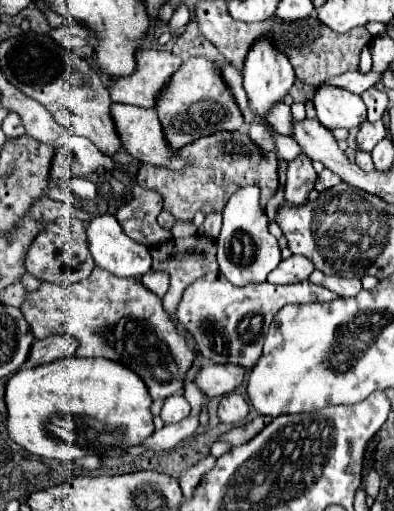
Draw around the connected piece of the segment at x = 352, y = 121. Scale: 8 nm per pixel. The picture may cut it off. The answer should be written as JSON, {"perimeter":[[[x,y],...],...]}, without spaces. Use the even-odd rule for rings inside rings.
{"perimeter":[[[321,88],[313,96],[319,122],[329,128],[355,128],[367,120],[367,106],[361,96],[343,88]]]}

